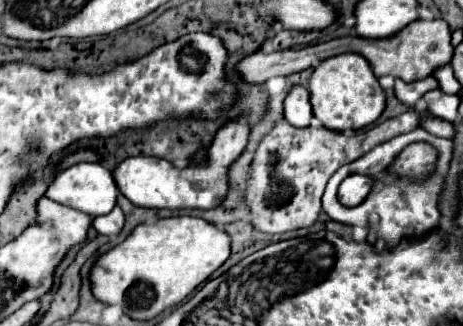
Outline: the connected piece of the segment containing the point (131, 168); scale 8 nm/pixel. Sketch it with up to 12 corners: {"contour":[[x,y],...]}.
{"contour":[[247,120],[217,132],[205,160],[135,156],[113,170],[141,208],[217,208]]}

